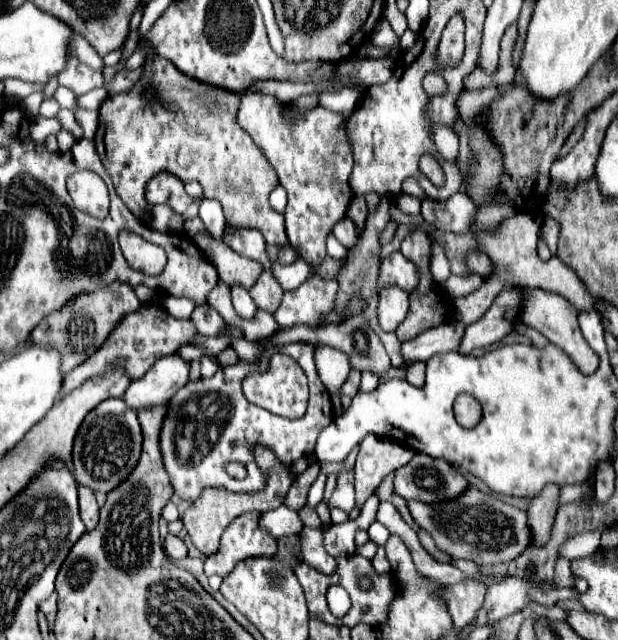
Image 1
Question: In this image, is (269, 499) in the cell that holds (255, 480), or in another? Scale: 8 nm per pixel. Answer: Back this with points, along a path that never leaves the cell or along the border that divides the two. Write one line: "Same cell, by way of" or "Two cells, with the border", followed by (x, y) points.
Two cells, with the border (230, 491), (234, 493), (253, 493), (263, 491), (266, 488), (269, 474), (265, 470), (261, 470), (261, 467), (255, 462), (253, 453)

